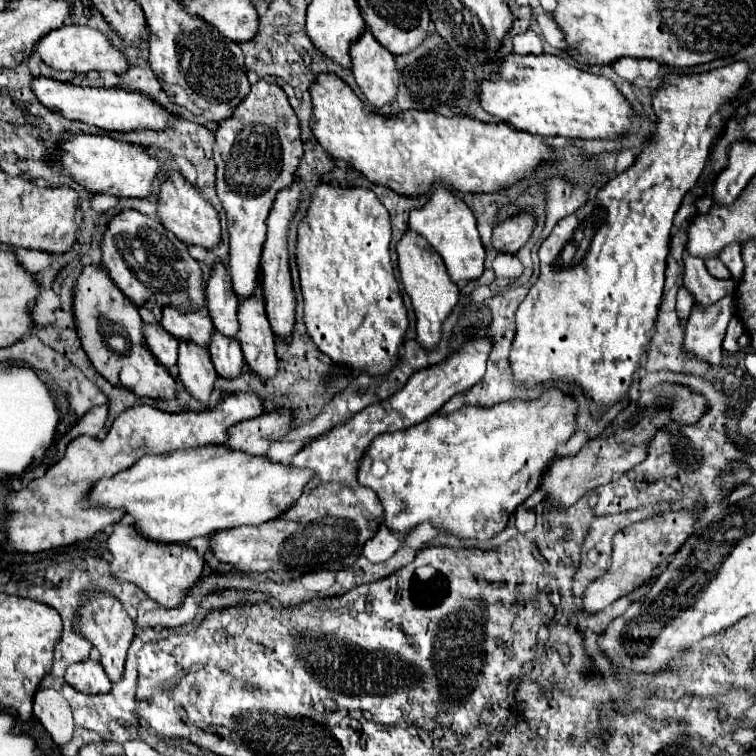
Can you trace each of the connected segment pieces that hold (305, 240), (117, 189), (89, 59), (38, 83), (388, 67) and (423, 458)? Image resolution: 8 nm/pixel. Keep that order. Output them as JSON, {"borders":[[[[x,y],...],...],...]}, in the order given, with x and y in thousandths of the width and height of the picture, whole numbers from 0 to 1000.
{"borders":[[[[421,246],[402,291],[394,296],[392,347],[402,389],[405,434],[421,463],[439,479],[489,497],[511,497],[526,481],[540,439],[540,415],[516,347],[516,315],[513,278],[484,249]]],[[[101,177],[85,188],[85,198],[79,198],[79,220],[74,225],[87,225],[103,243],[116,249],[124,257],[151,257],[156,262],[196,262],[201,257],[201,243],[209,228],[214,225],[214,217],[190,201],[188,193],[161,188],[161,185],[148,185],[146,180],[114,180],[114,177]]],[[[85,32],[69,42],[63,42],[58,50],[53,50],[48,69],[56,74],[56,79],[74,90],[74,93],[93,93],[93,95],[151,95],[151,98],[167,98],[169,95],[169,79],[167,74],[146,58],[146,53],[127,37],[106,34],[106,32]]],[[[50,101],[42,108],[42,119],[50,127],[50,132],[66,143],[77,146],[93,159],[106,159],[114,164],[124,164],[138,172],[151,175],[172,175],[172,172],[206,172],[214,175],[225,169],[235,156],[230,148],[217,143],[209,132],[201,127],[193,127],[188,122],[164,119],[164,116],[116,116],[116,114],[101,114],[93,108],[77,108],[69,103]]],[[[484,40],[463,66],[468,103],[495,143],[519,138],[526,124],[529,95],[521,74]]],[[[730,516],[730,519],[722,519],[717,526],[712,529],[704,529],[704,532],[690,532],[690,529],[677,529],[677,532],[664,532],[664,534],[656,534],[651,540],[622,540],[622,537],[614,537],[593,550],[569,550],[566,556],[534,569],[534,571],[519,571],[519,574],[505,574],[500,577],[489,593],[484,595],[481,606],[476,608],[476,616],[474,616],[474,638],[492,646],[497,653],[500,653],[500,661],[508,672],[508,683],[505,683],[505,693],[516,701],[524,701],[524,704],[537,704],[537,701],[548,701],[553,693],[571,693],[577,701],[593,706],[593,709],[601,709],[606,714],[648,714],[651,709],[661,706],[669,693],[672,693],[672,683],[683,675],[685,667],[690,667],[712,643],[714,643],[714,627],[722,622],[725,611],[733,606],[733,598],[738,590],[749,587],[751,579],[762,571],[759,566],[759,548],[762,548],[762,532],[751,524],[743,524],[741,519]]]]}

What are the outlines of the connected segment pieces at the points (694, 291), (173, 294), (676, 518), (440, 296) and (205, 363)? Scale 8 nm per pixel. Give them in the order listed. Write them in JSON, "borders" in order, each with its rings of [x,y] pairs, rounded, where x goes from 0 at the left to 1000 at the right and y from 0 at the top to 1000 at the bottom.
{"borders":[[[[905,333],[905,378],[921,394],[923,405],[937,407],[952,394],[968,389],[974,384],[974,370],[944,368],[926,341],[910,341]]],[[[164,275],[148,288],[135,320],[135,352],[151,376],[180,402],[204,397],[212,407],[228,405],[235,413],[262,413],[272,402],[270,370],[262,347],[251,339],[243,320],[222,307],[212,288]]],[[[899,675],[899,677],[878,677],[878,680],[870,680],[868,685],[857,685],[852,690],[844,690],[844,693],[836,693],[836,696],[820,701],[812,709],[810,749],[799,762],[788,765],[772,780],[770,810],[783,815],[791,807],[799,807],[810,796],[815,796],[820,788],[828,788],[836,780],[854,772],[862,765],[862,759],[868,757],[868,751],[876,749],[884,741],[884,735],[889,735],[905,720],[905,712],[910,712],[918,693],[921,693],[921,683],[907,675]]],[[[540,304],[534,310],[534,315],[526,320],[524,325],[526,331],[526,352],[529,352],[529,368],[532,376],[545,397],[548,413],[550,413],[550,452],[563,463],[571,466],[585,447],[585,429],[590,426],[590,421],[595,418],[598,407],[606,402],[608,386],[606,378],[595,370],[590,352],[582,341],[582,336],[577,336],[577,331],[571,331],[563,317],[558,317],[550,307]]],[[[238,452],[235,466],[235,487],[238,500],[246,511],[246,516],[267,534],[275,532],[283,505],[286,505],[286,489],[275,474],[272,463],[259,463],[259,458],[249,458],[249,452]]]]}

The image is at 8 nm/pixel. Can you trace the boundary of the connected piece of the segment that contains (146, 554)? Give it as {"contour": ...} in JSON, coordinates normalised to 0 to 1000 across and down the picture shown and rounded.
{"contour":[[[153,693],[148,709],[143,712],[143,728],[148,733],[146,757],[156,770],[175,770],[193,783],[196,791],[206,794],[220,804],[241,802],[249,780],[262,770],[270,741],[259,733],[257,725],[243,720],[217,720],[206,722],[206,717],[190,717],[190,712],[180,712],[172,696]]]}

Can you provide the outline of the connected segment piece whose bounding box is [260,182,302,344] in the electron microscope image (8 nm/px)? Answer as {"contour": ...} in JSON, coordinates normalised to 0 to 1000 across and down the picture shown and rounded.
{"contour":[[[386,241],[386,246],[370,251],[365,257],[365,265],[354,283],[354,312],[349,320],[347,341],[344,341],[344,360],[347,360],[347,384],[352,397],[352,418],[357,423],[357,431],[362,437],[362,444],[378,455],[384,455],[386,437],[389,437],[389,410],[392,410],[392,392],[386,381],[386,365],[384,365],[384,349],[381,349],[381,302],[384,291],[389,288],[394,270],[397,270],[397,241]]]}

